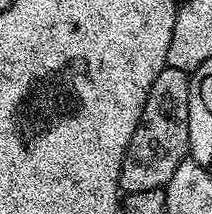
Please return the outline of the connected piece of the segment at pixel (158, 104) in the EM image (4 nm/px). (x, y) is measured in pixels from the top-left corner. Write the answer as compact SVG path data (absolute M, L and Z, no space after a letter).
M162 69L156 75L156 83L148 91L144 111L120 171L119 186L126 193L161 189L176 175L176 167L187 160L190 153L190 132L188 131L188 103L190 102L191 74L184 69Z

